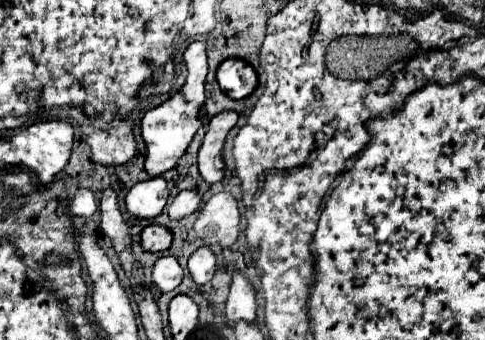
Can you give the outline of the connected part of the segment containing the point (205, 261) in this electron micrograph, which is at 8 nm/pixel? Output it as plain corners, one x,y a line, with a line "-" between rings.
209,247
197,249
189,257
189,273
197,285
205,285
215,275
215,255

